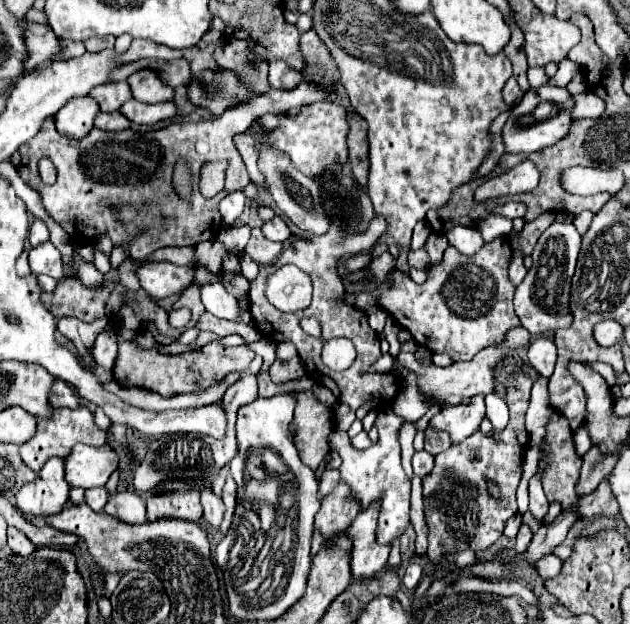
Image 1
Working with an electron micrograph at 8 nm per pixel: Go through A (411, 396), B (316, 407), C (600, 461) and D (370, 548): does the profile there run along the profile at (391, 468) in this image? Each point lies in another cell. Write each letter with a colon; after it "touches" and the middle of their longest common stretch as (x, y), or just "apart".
A: touches (397, 413)
B: touches (328, 439)
C: apart
D: touches (377, 522)

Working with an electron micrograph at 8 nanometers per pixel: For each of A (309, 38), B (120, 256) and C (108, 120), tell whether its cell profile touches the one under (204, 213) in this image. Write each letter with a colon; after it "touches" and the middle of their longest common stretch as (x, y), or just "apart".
A: touches (320, 84)
B: touches (125, 243)
C: touches (110, 131)

